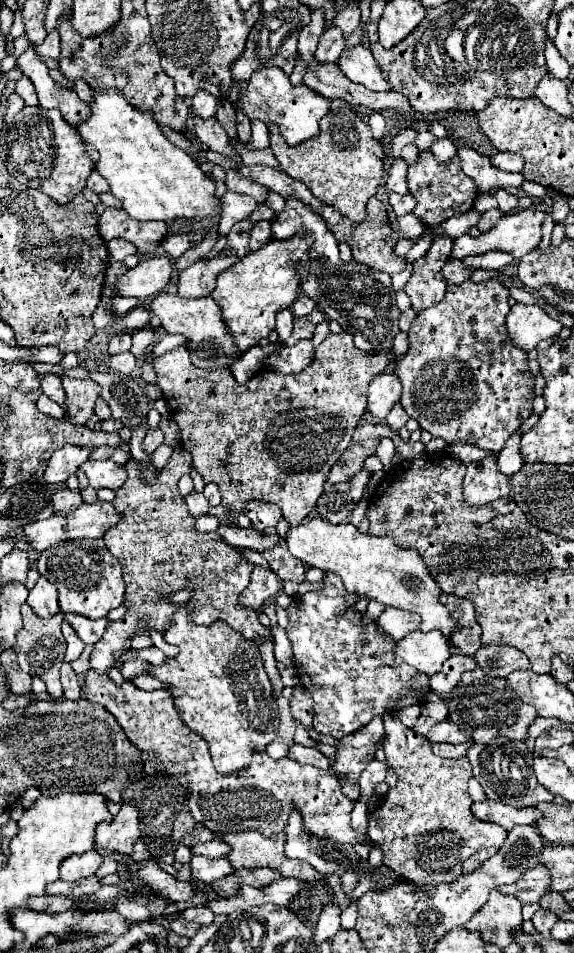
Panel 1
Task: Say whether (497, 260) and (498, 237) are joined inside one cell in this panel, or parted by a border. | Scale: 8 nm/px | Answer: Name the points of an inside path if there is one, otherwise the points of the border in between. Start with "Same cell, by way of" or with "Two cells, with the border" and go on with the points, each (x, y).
Two cells, with the border (463, 261), (469, 256), (476, 256), (477, 254), (496, 249), (510, 252), (517, 260)

